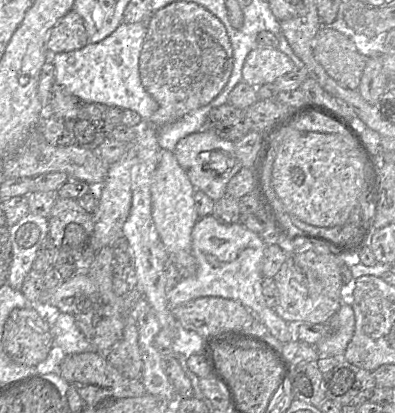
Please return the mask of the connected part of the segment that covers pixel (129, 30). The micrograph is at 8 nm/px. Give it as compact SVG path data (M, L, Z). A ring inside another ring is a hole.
M122 22L115 31L100 42L88 43L82 49L51 55L56 71L56 83L84 103L101 103L137 112L150 121L158 103L145 90L139 74L139 57L147 33L146 22Z

